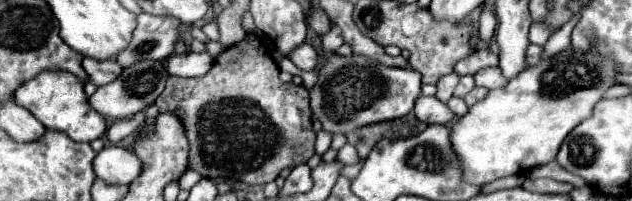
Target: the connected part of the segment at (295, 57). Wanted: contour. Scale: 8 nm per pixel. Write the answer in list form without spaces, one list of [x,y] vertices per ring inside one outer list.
[[[309,43],[299,45],[299,47],[289,55],[289,59],[291,59],[301,71],[315,71],[317,65],[319,65],[317,51],[315,51]]]

